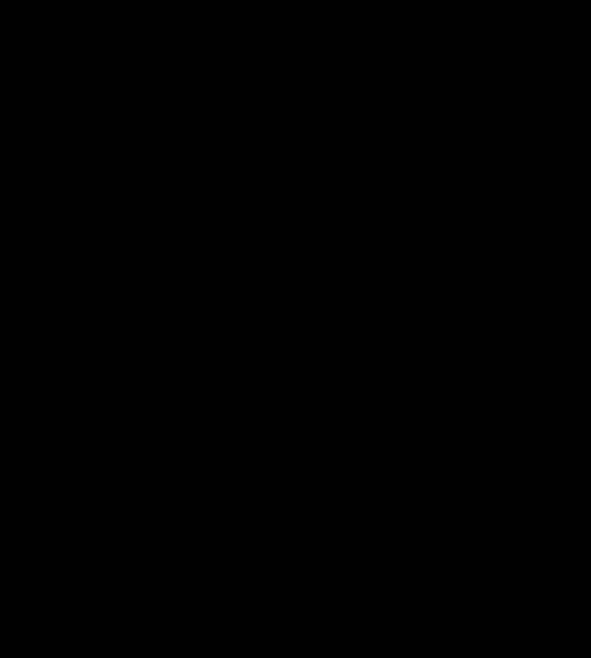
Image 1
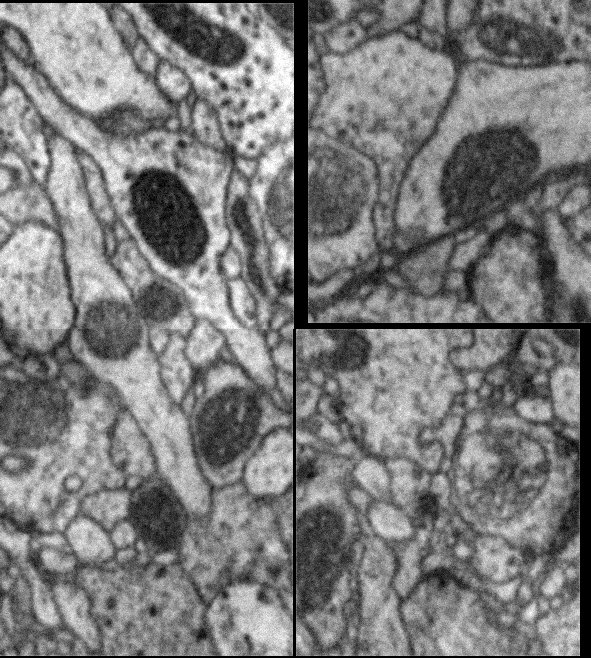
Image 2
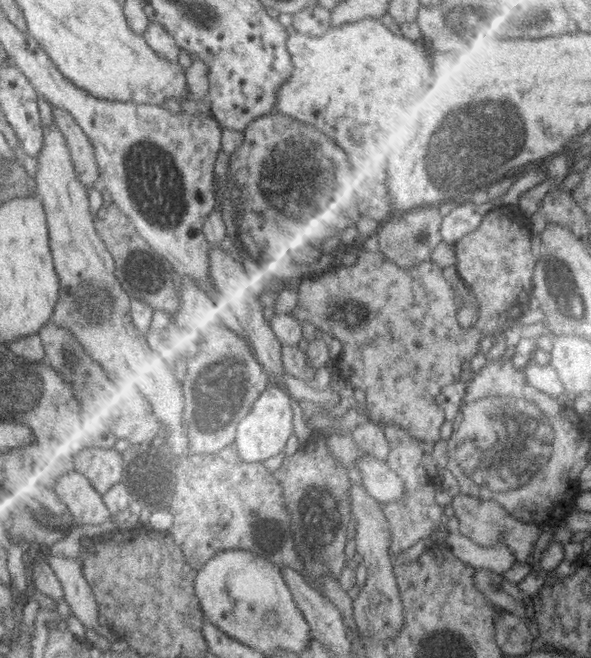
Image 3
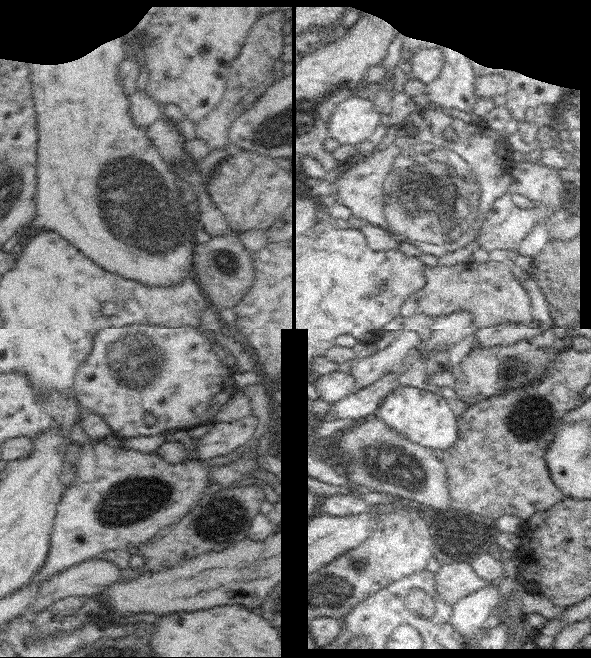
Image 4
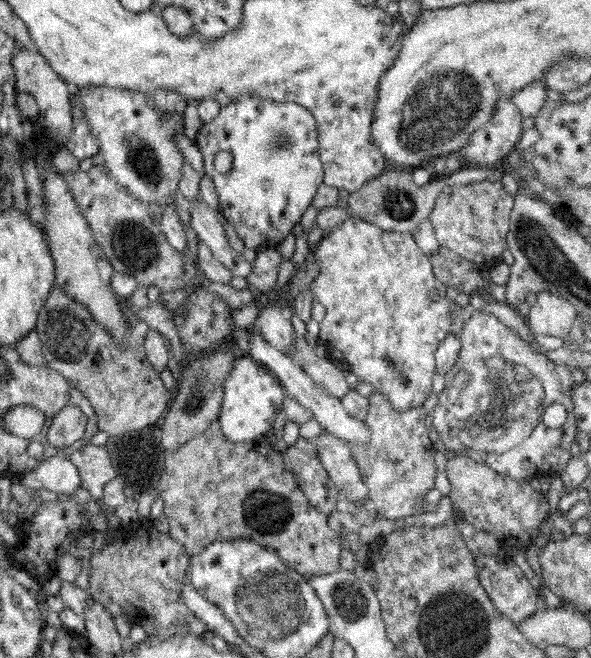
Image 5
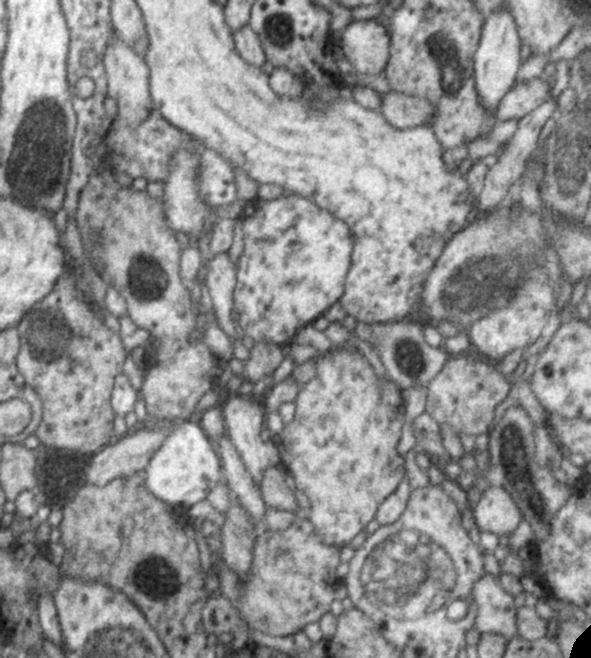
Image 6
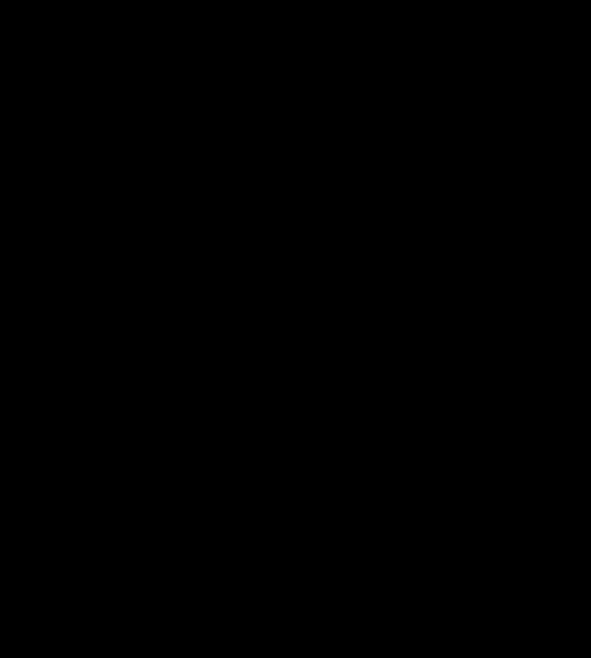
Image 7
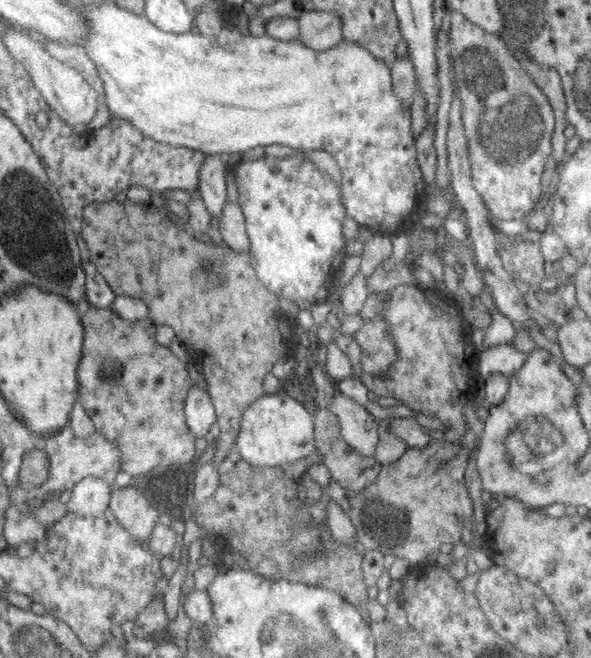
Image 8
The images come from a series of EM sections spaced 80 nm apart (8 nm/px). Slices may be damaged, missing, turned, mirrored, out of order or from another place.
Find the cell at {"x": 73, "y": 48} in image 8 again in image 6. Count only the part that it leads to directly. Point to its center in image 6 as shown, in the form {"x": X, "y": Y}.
{"x": 128, "y": 22}

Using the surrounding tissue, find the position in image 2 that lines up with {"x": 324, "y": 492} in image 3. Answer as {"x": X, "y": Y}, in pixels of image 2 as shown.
{"x": 322, "y": 526}

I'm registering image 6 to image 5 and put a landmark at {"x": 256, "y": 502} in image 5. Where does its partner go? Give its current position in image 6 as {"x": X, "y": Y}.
{"x": 152, "y": 565}

